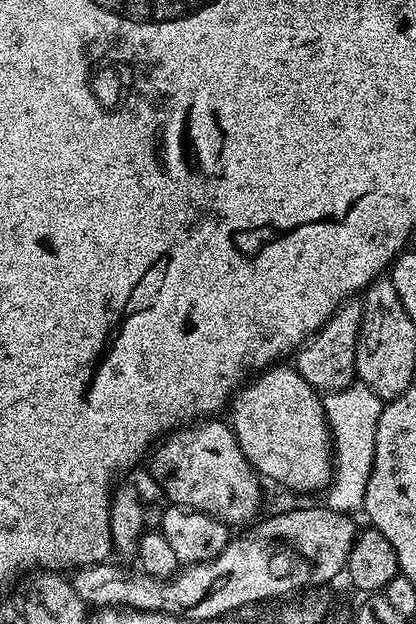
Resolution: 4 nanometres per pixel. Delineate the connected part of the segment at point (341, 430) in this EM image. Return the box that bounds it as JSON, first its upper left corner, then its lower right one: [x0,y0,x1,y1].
[323,381,384,513]

